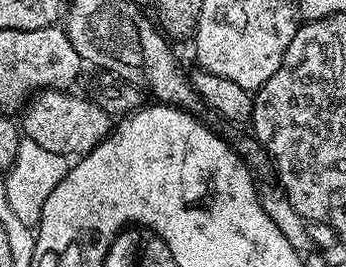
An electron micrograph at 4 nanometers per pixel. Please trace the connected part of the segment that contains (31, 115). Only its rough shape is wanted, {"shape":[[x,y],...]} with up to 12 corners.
{"shape":[[44,89],[24,106],[24,136],[66,157],[114,129],[90,98]]}

